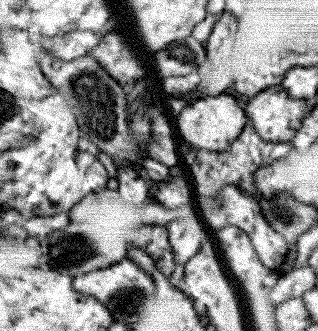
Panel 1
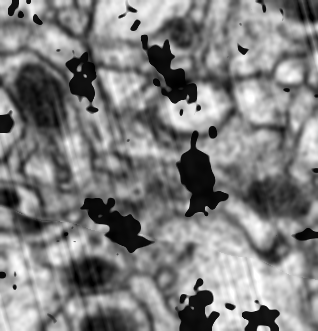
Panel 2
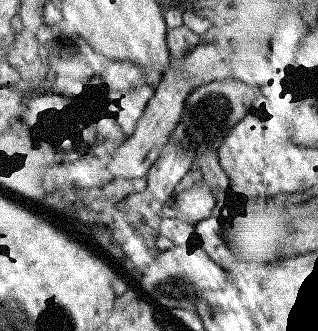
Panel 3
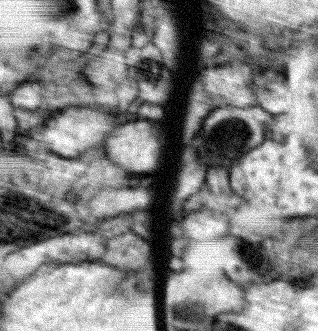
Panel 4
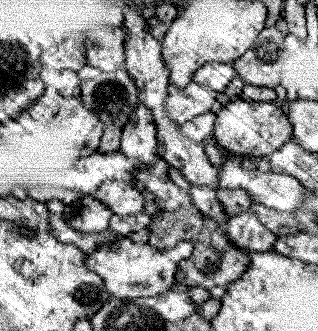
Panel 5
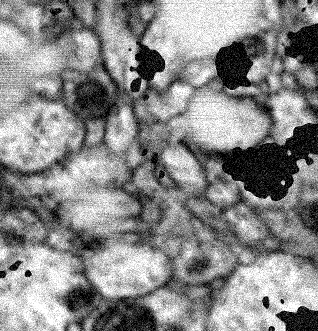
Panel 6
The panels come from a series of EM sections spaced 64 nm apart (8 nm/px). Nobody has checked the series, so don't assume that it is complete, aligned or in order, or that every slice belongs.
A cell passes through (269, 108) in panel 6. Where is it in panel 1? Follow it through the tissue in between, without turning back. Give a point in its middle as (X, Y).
(276, 117)

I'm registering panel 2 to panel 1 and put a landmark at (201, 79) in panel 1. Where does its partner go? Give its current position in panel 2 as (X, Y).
(192, 62)

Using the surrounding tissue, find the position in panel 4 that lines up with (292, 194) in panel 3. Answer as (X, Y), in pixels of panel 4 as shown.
(309, 219)

